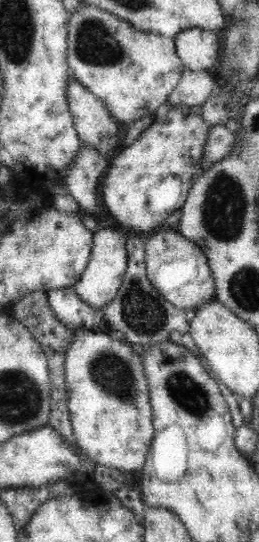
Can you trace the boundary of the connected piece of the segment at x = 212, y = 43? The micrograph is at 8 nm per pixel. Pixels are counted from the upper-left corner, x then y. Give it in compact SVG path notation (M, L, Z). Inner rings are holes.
M188 28L178 32L174 41L185 68L211 71L218 65L221 45L219 35L201 28Z

